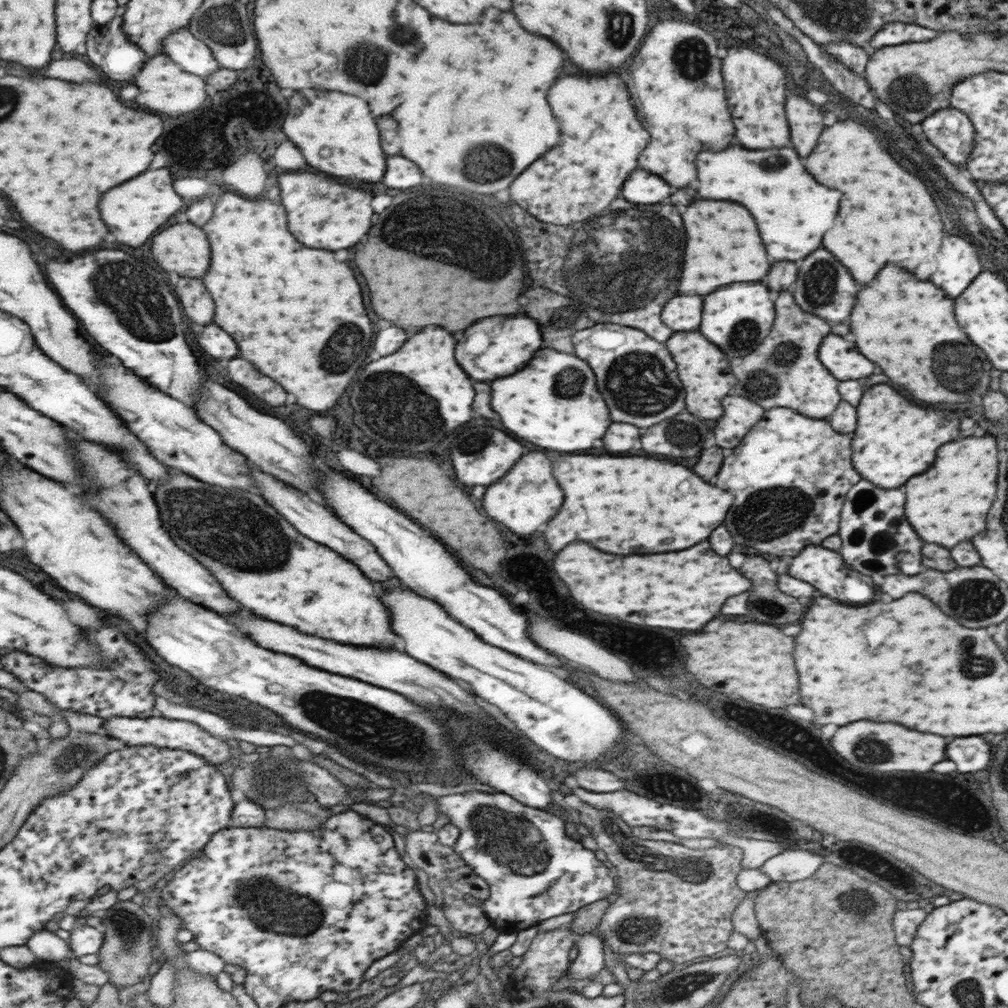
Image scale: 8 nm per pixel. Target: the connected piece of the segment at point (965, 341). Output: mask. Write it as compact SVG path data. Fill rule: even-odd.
M887 266L875 286L857 292L849 326L859 350L863 350L871 362L879 362L879 368L891 382L911 390L907 394L913 400L925 404L971 402L981 406L991 380L991 362L957 326L953 300L949 300L941 288L915 280L897 266ZM947 364L955 364L955 370L943 370Z

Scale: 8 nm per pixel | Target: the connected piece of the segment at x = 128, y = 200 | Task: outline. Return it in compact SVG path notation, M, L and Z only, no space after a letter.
M169 168L149 170L147 174L117 186L103 198L103 218L111 226L111 232L117 236L119 242L129 246L143 246L151 240L151 236L163 228L177 212L183 210L183 198L173 188L173 176Z

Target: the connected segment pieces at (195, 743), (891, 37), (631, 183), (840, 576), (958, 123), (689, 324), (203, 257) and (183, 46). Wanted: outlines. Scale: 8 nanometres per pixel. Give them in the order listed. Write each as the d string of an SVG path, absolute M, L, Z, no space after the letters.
M111 718L105 722L105 732L109 738L117 738L125 742L127 746L159 746L159 748L169 748L169 750L189 750L195 754L205 756L211 764L219 764L231 758L231 746L219 738L215 738L209 730L195 722L187 720L171 720L171 718Z
M887 24L883 30L877 34L877 48L887 50L887 46L905 46L905 44L915 44L915 42L929 42L933 38L939 38L941 32L923 28L919 24Z
M635 170L631 178L627 178L627 186L623 186L623 200L637 204L659 204L667 196L675 192L661 178L647 174L643 170Z
M807 546L807 550L803 550L803 554L799 554L799 558L791 560L789 566L789 576L809 582L811 586L815 586L819 592L823 592L829 598L835 598L839 602L847 602L847 604L865 604L873 598L873 582L869 576L863 576L855 570L849 570L843 560L839 558L837 552L833 550L825 550L821 546Z
M953 108L935 110L935 114L927 116L921 124L925 138L939 148L939 152L953 164L965 166L969 154L973 152L975 130L973 122L963 116L963 112Z
M675 296L667 302L667 310L663 310L663 322L671 326L671 330L697 330L701 314L701 298L699 296Z
M185 222L155 236L153 254L157 262L181 278L203 278L211 268L211 244L203 228Z
M183 30L167 42L167 56L181 64L185 72L199 74L199 76L211 76L221 68L221 62L215 58L215 52L211 52L211 44L205 44L199 40L191 30Z

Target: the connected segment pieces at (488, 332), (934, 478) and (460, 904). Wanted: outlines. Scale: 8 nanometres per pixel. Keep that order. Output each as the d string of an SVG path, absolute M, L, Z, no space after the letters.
M485 318L483 322L475 322L471 330L455 332L455 338L459 338L459 350L455 350L455 354L459 354L459 362L463 362L463 370L467 370L467 374L477 382L491 382L495 378L515 374L531 360L533 352L541 348L541 334L531 318Z
M991 436L949 442L939 450L939 458L935 458L931 470L925 470L903 486L905 518L913 530L919 530L919 538L949 550L985 530L985 514L997 494L999 458L995 454L999 454L999 442Z
M409 832L405 838L405 852L411 858L413 866L421 868L427 874L427 886L435 894L435 906L441 908L453 926L453 930L465 932L465 934L481 934L487 926L491 926L489 918L483 914L481 908L471 906L463 902L463 896L473 896L477 900L487 900L489 898L489 884L481 876L473 872L471 866L467 866L461 856L449 848L439 844L435 832Z

